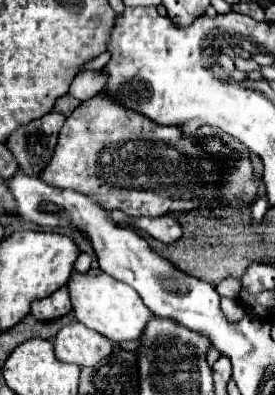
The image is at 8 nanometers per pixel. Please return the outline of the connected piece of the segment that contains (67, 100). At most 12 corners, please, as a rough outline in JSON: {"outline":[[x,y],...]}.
{"outline":[[61,95],[53,111],[69,117],[81,101],[71,95]]}

